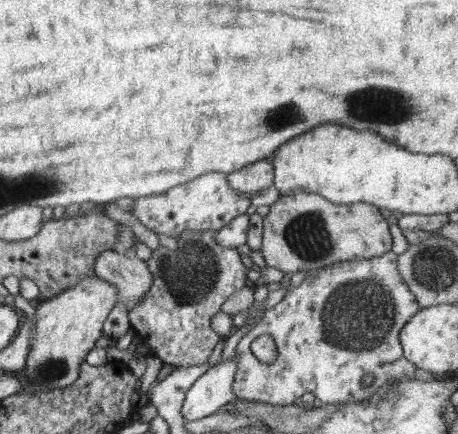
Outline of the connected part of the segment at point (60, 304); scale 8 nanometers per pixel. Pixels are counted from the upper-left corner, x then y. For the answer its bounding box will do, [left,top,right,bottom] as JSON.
[20,274,118,391]

